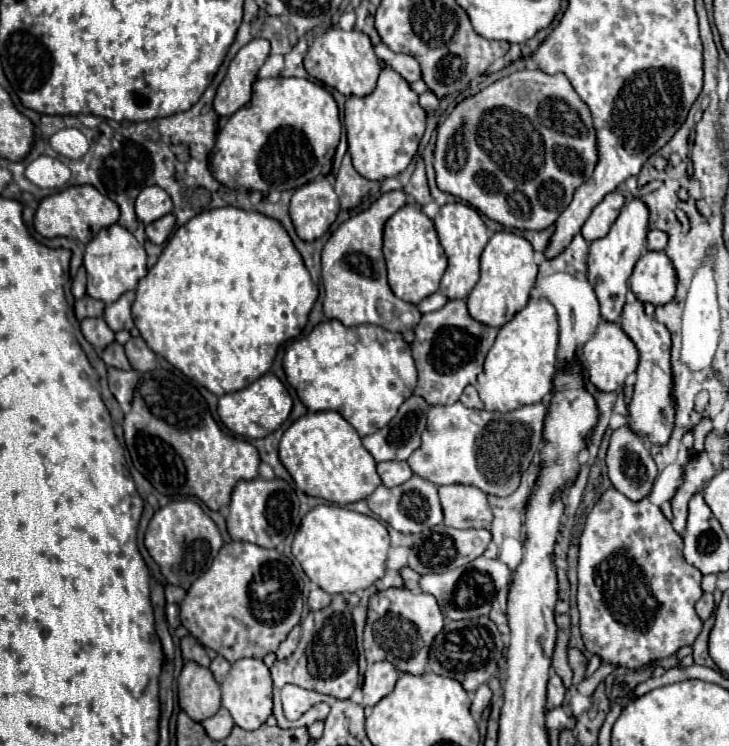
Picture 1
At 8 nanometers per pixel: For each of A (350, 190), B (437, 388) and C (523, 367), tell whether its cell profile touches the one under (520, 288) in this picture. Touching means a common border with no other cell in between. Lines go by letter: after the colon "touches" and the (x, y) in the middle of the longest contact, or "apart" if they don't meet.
A: apart
B: touches (475, 318)
C: touches (515, 314)

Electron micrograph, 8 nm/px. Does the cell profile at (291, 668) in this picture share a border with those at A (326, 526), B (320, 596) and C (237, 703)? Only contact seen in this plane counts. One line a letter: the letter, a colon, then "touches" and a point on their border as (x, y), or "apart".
A: touches (338, 593)
B: touches (321, 607)
C: touches (272, 690)

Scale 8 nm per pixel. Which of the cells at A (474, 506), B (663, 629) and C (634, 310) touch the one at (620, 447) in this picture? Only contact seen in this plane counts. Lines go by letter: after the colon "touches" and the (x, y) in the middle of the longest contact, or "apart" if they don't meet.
A: apart
B: touches (627, 496)
C: touches (637, 433)

